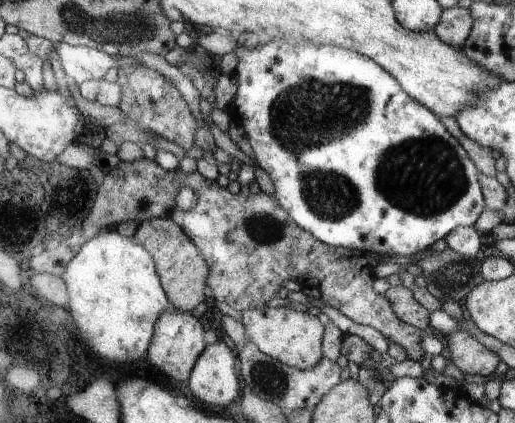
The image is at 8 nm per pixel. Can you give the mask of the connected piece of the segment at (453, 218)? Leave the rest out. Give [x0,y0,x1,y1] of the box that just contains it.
[229,39,485,278]

